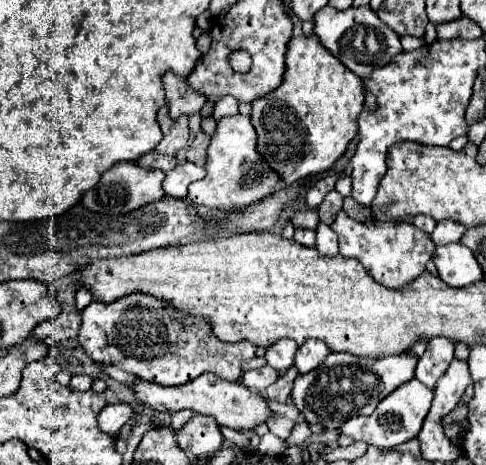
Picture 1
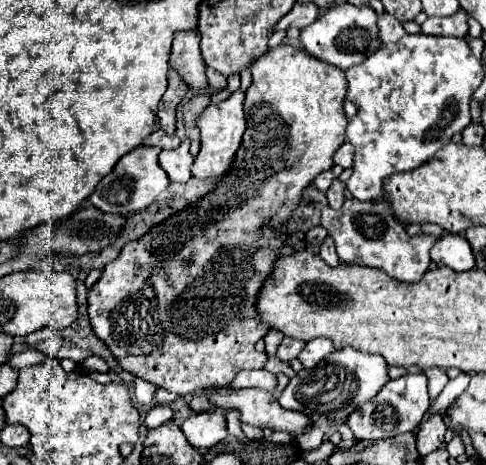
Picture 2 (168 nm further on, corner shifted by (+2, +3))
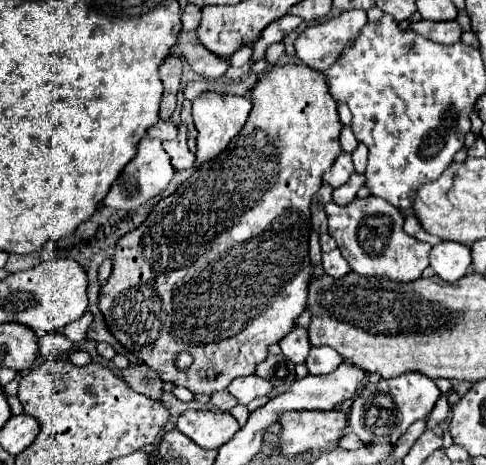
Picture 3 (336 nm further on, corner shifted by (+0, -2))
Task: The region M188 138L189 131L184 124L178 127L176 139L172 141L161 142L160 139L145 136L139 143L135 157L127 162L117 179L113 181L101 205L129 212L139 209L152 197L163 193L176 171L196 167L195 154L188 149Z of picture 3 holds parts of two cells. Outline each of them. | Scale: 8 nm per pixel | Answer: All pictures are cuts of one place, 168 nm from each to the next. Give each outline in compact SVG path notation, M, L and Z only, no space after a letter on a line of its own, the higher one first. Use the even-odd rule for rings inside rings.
M181 124L178 127L178 134L176 139L172 141L163 141L163 149L168 153L171 161L171 166L175 171L183 171L196 167L195 154L191 153L188 149L189 131L187 126Z
M145 136L139 143L135 157L127 162L117 179L113 181L101 205L110 207L110 209L125 210L125 212L139 209L141 205L147 204L147 201L152 197L167 189L175 172L160 139Z

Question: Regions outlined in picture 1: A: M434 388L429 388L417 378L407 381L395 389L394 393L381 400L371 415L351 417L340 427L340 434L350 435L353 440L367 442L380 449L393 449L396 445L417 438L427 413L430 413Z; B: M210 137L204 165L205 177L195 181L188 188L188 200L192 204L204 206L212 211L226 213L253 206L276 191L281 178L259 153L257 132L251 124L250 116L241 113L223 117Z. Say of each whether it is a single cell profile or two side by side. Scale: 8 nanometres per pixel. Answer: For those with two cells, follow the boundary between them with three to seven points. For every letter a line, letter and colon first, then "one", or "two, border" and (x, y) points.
A: one
B: one

